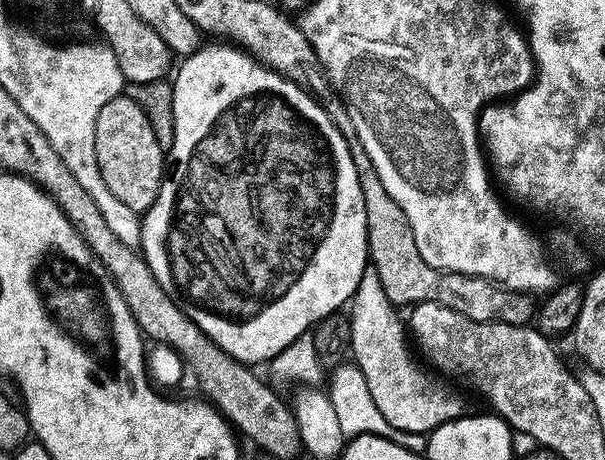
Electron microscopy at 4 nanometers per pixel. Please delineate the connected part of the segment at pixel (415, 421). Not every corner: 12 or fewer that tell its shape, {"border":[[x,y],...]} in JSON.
{"border":[[369,267],[349,309],[353,361],[392,429],[430,435],[468,412],[415,362]]}

